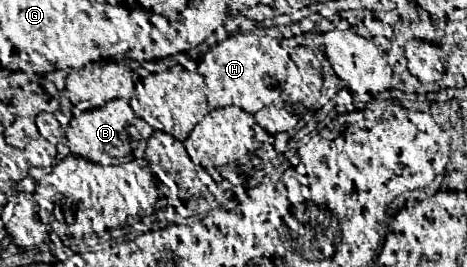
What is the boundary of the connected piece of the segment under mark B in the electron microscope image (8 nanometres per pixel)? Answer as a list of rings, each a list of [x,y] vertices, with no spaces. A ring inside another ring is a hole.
[[[113,99],[101,107],[83,111],[77,117],[73,117],[67,127],[67,143],[73,155],[85,157],[101,165],[119,165],[133,159],[143,159],[147,141],[153,137],[153,133],[155,131],[147,123],[135,117],[127,101]],[[135,125],[141,125],[141,131]]]

